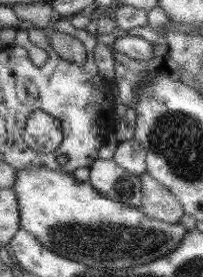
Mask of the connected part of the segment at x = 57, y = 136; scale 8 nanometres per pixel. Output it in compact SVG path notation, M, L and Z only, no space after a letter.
M38 110L29 117L27 143L30 149L42 153L58 151L64 143L61 121L44 110Z

